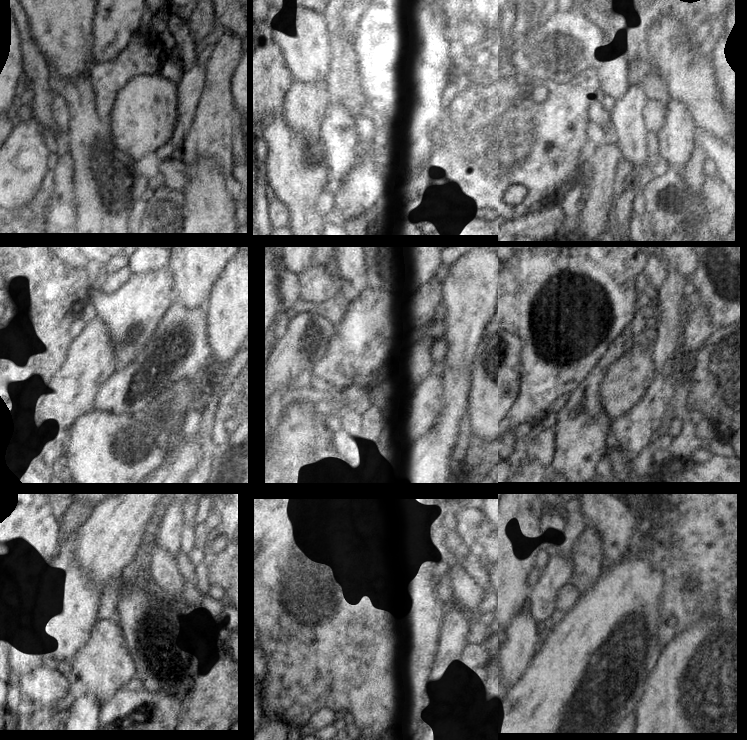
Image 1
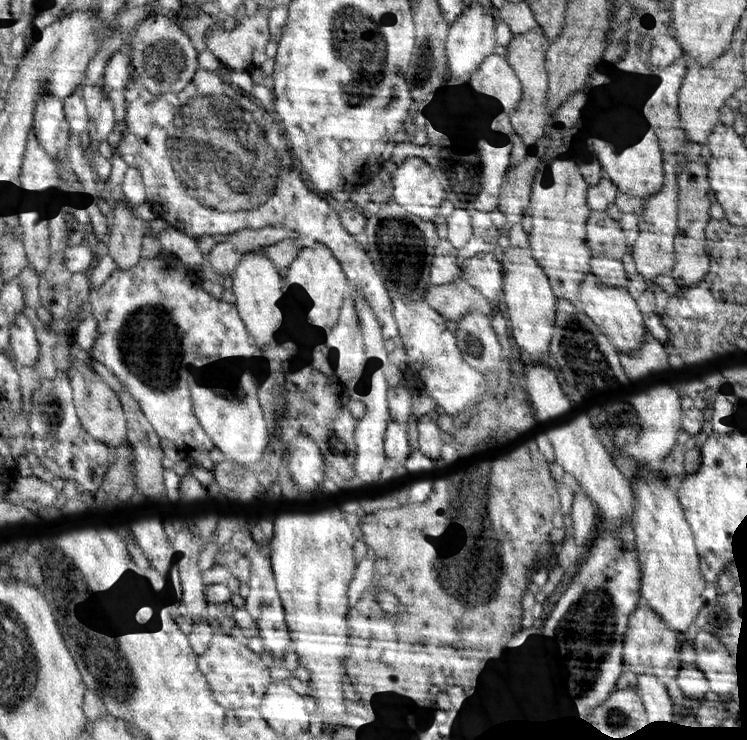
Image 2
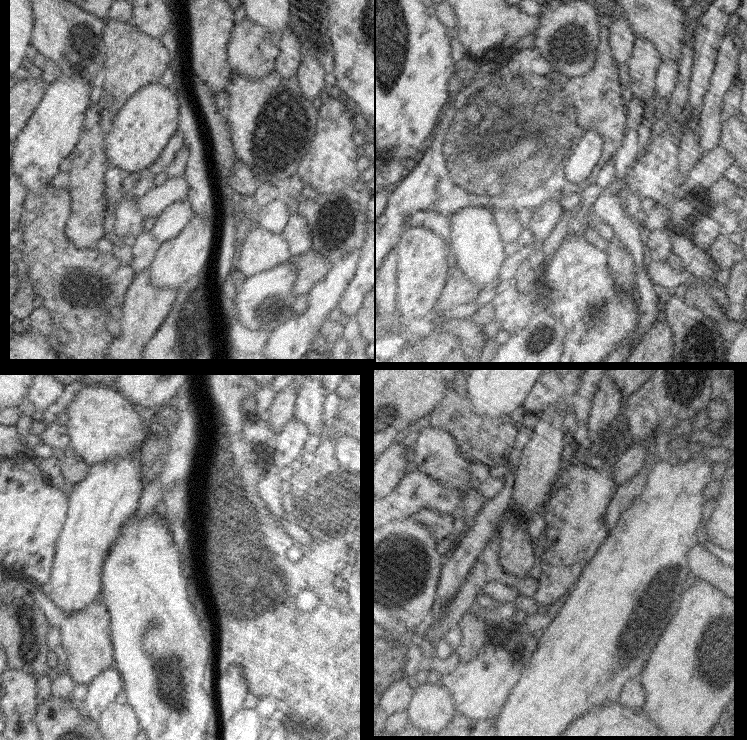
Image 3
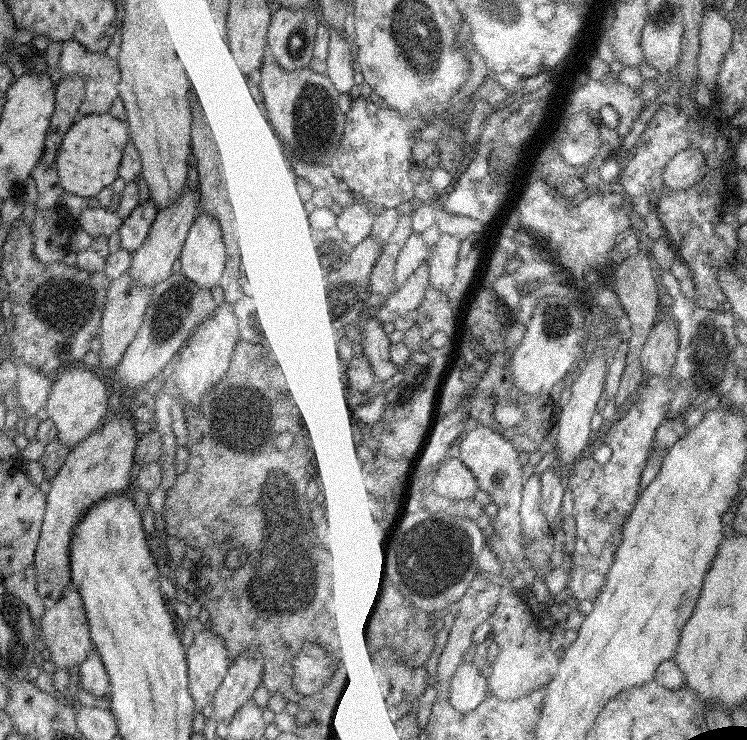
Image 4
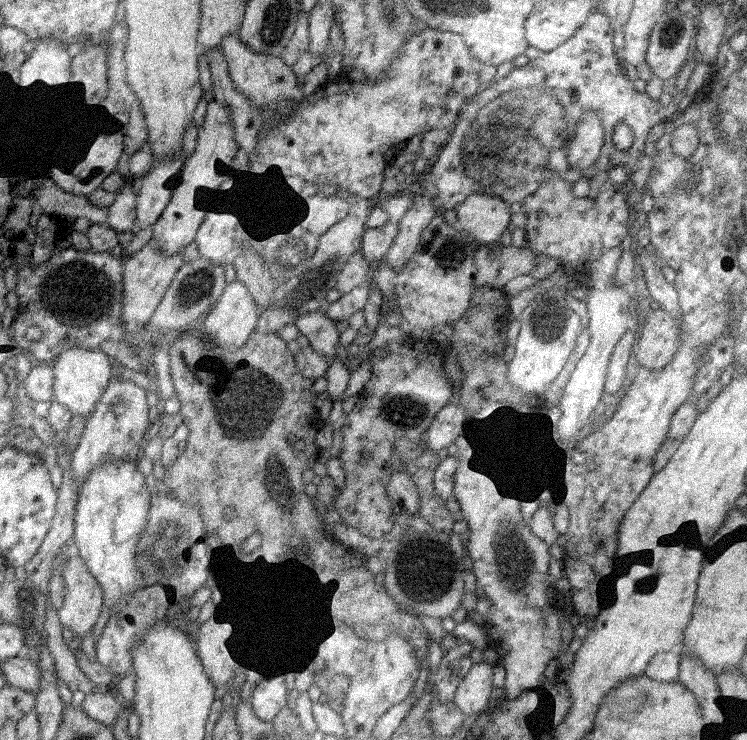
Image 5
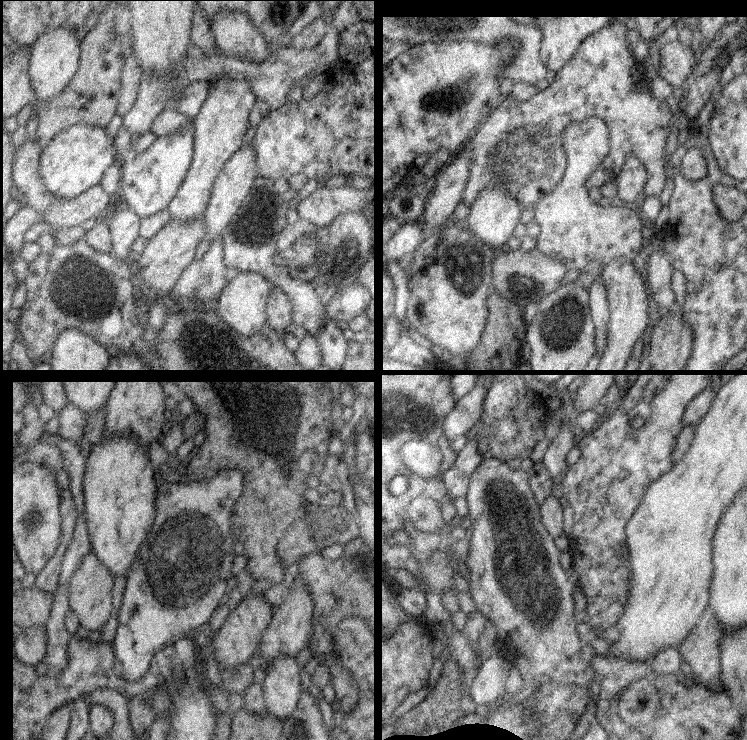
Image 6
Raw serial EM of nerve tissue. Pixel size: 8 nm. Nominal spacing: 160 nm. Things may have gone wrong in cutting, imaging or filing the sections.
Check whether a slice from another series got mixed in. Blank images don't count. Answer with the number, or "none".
none

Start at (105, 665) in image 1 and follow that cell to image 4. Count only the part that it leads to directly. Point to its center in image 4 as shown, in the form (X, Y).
(65, 627)

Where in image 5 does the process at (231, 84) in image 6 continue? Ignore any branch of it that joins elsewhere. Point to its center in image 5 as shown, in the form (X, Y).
(208, 166)

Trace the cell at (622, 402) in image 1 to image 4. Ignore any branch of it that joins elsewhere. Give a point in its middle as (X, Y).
(659, 354)

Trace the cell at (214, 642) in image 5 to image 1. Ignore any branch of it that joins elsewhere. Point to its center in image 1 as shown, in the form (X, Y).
(210, 709)

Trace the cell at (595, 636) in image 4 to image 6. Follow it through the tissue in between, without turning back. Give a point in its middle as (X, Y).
(670, 540)

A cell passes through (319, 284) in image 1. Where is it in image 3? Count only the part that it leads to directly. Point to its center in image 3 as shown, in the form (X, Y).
(312, 267)

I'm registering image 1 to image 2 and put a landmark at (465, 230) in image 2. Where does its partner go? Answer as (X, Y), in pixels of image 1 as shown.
(307, 209)

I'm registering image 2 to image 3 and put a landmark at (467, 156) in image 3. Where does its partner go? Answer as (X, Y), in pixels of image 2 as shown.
(266, 171)

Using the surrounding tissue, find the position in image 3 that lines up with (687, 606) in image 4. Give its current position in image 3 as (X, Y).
(660, 609)

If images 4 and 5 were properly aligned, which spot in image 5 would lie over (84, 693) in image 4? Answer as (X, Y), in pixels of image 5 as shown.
(96, 683)

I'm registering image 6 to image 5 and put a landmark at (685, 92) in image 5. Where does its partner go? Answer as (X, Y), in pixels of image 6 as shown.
(694, 109)

